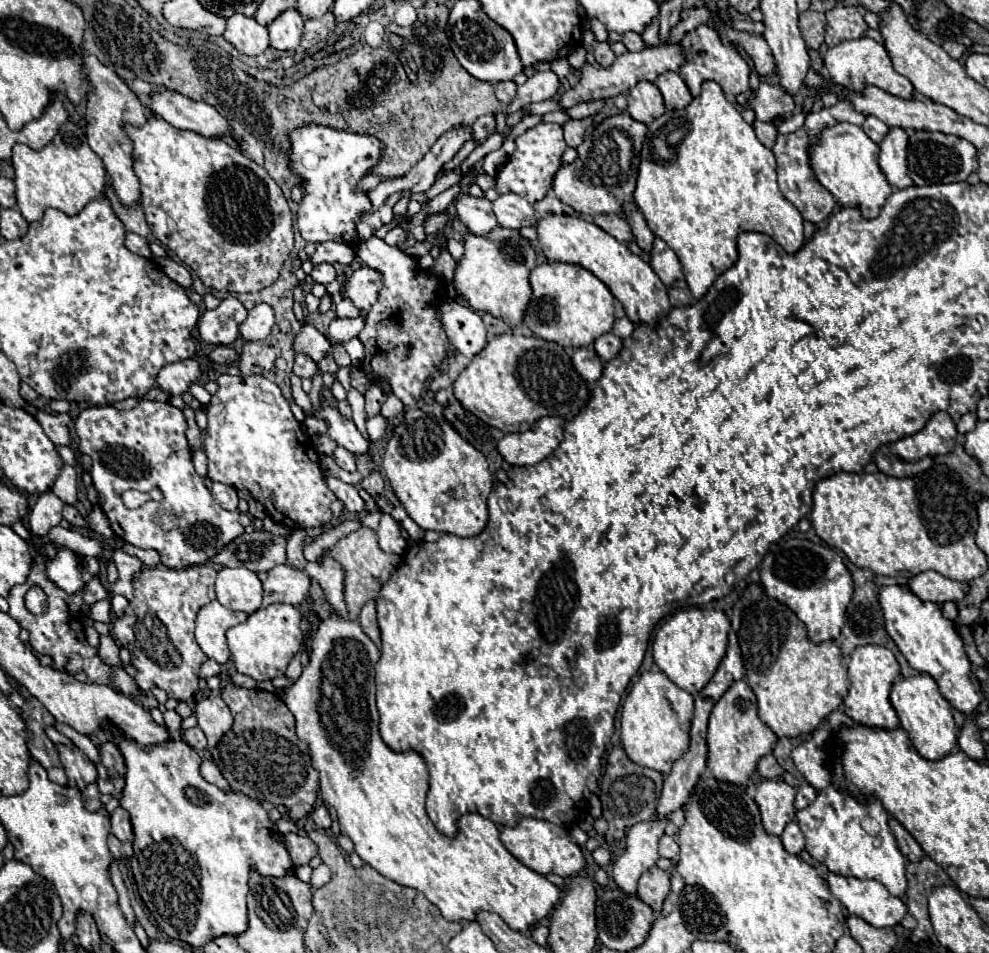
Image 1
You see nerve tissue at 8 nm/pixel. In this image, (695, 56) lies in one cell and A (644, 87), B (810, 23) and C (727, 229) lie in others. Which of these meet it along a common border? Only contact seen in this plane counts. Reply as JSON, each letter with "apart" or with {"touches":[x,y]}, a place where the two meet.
{"A":"apart","B":"apart","C":{"touches":[718,84]}}

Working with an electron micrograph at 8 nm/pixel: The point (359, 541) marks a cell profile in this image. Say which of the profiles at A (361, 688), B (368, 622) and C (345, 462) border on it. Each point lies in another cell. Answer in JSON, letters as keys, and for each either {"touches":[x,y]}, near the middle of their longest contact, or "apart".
{"A":{"touches":[342,587]},"B":{"touches":[363,606]},"C":"apart"}

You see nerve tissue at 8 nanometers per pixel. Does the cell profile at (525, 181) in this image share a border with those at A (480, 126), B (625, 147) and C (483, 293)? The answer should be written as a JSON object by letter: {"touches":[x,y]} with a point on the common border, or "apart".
{"A":"apart","B":{"touches":[552,178]},"C":"apart"}

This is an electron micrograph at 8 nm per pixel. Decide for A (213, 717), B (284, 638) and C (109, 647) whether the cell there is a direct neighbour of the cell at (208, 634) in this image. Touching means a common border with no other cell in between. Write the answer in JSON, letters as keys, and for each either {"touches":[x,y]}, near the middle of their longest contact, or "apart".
{"A":"apart","B":{"touches":[226,635]},"C":"apart"}

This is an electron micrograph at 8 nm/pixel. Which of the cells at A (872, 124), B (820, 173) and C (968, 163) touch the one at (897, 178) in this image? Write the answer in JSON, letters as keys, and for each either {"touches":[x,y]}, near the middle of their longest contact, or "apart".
{"A":{"touches":[885,136]},"B":{"touches":[881,170]},"C":{"touches":[907,160]}}

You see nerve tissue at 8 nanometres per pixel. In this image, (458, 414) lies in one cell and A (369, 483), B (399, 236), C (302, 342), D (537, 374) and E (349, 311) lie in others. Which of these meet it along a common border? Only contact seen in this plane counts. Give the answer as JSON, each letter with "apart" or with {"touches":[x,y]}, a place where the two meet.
{"A":"apart","B":"apart","C":"apart","D":{"touches":[477,416]},"E":"apart"}

